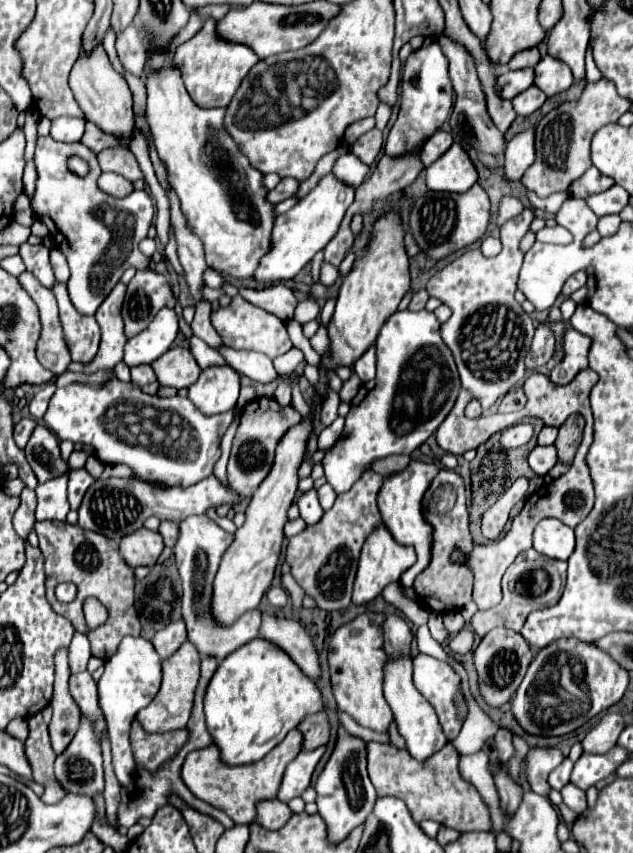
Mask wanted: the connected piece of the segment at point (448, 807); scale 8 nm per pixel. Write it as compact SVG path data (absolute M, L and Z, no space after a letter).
M368 742L368 774L378 796L398 796L410 808L416 822L436 820L458 832L482 832L492 830L486 804L478 796L478 790L468 784L458 772L458 752L446 744L442 752L418 762L406 750L398 750L390 744Z

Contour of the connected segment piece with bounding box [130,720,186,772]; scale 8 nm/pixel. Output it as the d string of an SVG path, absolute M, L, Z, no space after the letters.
M134 720L130 742L136 756L134 760L154 772L162 762L170 760L170 756L174 756L174 752L178 752L178 748L186 742L186 730L166 734L146 734L142 726Z

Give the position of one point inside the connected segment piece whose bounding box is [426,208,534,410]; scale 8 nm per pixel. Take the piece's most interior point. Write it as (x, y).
(489, 333)

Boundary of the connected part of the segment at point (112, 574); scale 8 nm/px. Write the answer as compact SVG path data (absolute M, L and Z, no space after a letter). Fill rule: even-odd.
M44 520L36 522L36 532L40 538L40 548L44 554L44 568L46 568L46 596L52 608L70 618L72 626L80 632L86 632L92 644L92 656L100 660L108 660L118 650L118 644L124 636L140 636L140 620L134 608L134 570L122 560L118 552L118 544L98 532L84 530L80 526L72 526L60 520ZM60 582L72 582L78 588L76 598L70 604L60 604L56 600L56 586ZM88 596L96 596L108 608L108 622L96 630L88 630L82 602Z

